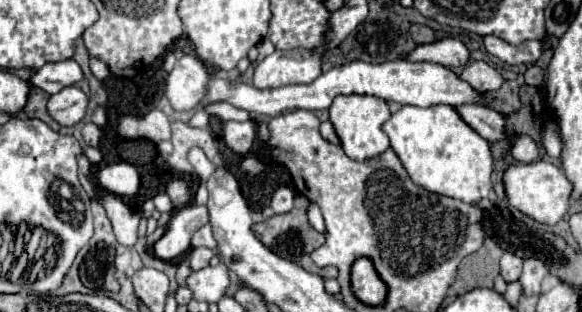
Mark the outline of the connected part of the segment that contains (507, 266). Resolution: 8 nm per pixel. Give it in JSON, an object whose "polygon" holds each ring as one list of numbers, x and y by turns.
{"polygon":[[505,252,503,258,501,258,501,276,507,284,515,282,521,274,521,266,523,266,523,260,519,256,515,256,513,252]]}

